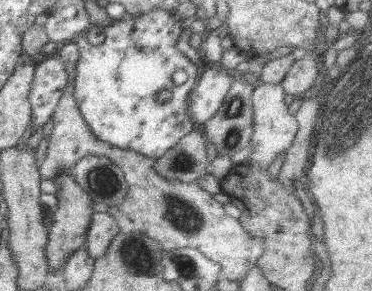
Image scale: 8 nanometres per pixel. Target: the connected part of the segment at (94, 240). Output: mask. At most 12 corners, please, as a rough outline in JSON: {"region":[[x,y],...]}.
{"region":[[92,212],[85,251],[93,259],[107,253],[120,232],[109,212]]}

